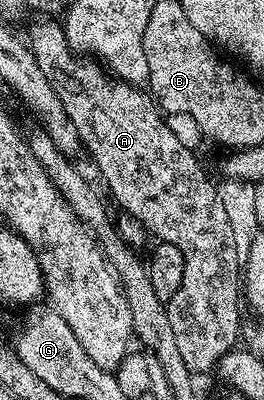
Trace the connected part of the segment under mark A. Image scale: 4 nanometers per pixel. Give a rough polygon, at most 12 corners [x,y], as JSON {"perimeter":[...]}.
{"perimeter":[[26,43],[126,215],[182,250],[166,305],[194,374],[237,347],[242,258],[155,99]]}

